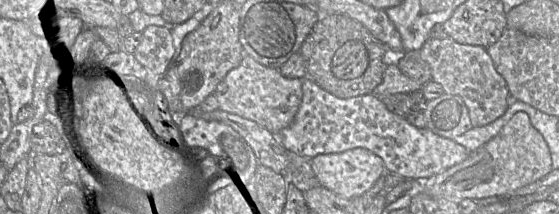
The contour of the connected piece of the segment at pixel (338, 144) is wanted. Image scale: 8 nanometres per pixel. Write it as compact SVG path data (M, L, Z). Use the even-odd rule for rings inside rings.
M308 77L302 79L302 92L302 102L293 122L278 133L272 134L277 134L278 141L287 151L303 157L313 158L318 154L341 153L353 148L366 148L383 160L387 172L399 174L406 179L428 179L460 164L471 153L452 139L441 137L426 127L419 129L411 125L406 118L390 112L374 93L341 99L323 90Z

